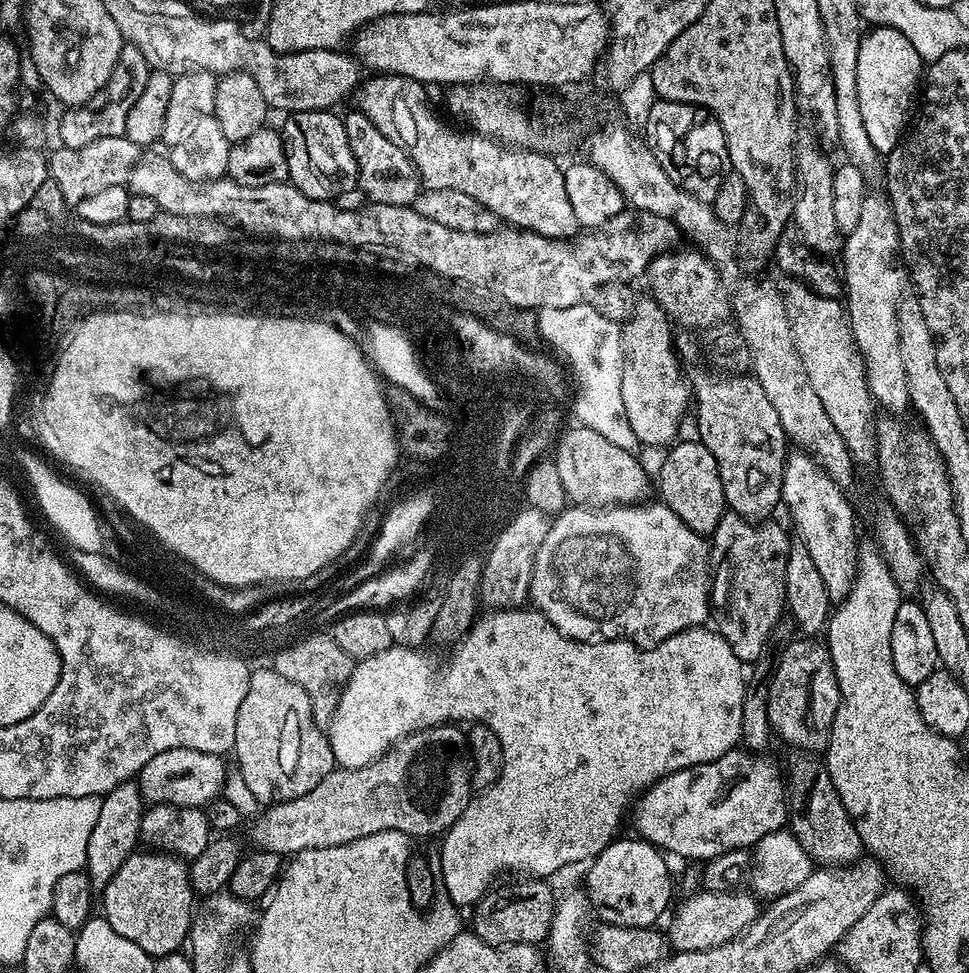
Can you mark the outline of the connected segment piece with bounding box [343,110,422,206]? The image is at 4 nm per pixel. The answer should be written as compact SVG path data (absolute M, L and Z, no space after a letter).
M352 110L349 116L343 117L346 138L350 150L356 159L356 179L358 187L365 193L371 203L385 203L386 206L415 205L416 196L422 191L420 175L410 162L410 158L386 134L380 130L364 114Z

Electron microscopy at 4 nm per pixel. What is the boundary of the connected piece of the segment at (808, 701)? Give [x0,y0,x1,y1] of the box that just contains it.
[766,638,840,754]

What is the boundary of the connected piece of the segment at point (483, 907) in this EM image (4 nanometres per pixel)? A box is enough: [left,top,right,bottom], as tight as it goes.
[471,878,557,945]

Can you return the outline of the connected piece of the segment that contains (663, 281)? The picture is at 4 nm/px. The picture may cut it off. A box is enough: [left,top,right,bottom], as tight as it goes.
[646,250,732,329]

